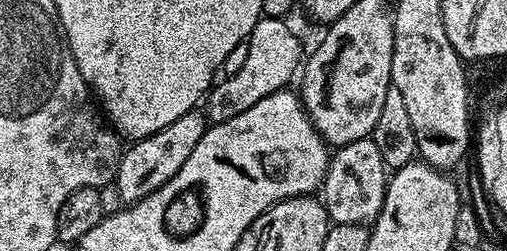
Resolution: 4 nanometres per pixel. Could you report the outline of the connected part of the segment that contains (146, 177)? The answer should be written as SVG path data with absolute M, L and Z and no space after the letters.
M200 109L189 110L179 120L167 124L159 132L155 132L146 138L138 138L132 143L133 146L124 151L121 156L121 163L117 166L117 177L115 179L119 188L119 196L122 203L132 204L143 200L151 192L155 192L183 168L187 156L195 152L195 144L203 140L207 129L207 119Z

